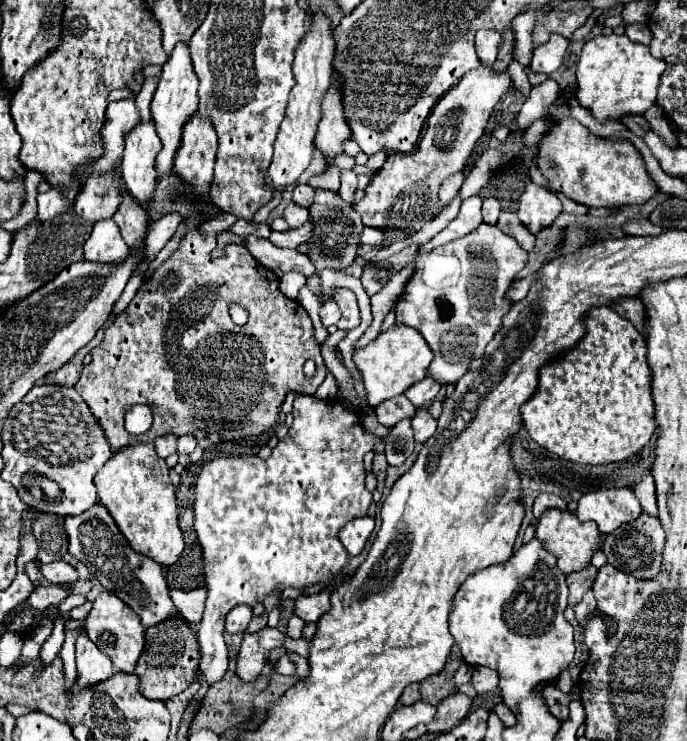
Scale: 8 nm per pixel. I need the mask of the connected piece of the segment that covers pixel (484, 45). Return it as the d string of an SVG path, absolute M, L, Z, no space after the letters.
M478 30L476 32L476 52L478 52L478 58L484 60L486 64L496 60L498 46L500 46L500 32L496 32L496 30Z

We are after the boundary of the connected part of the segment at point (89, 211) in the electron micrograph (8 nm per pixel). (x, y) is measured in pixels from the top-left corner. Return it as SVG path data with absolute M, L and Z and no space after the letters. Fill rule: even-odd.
M96 174L86 180L82 190L76 196L74 212L86 222L98 222L104 218L112 218L120 204L120 192L124 184L108 174Z

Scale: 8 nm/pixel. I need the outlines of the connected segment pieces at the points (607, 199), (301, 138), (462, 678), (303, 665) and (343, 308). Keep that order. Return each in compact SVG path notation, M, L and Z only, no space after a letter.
M574 118L548 124L548 130L538 144L536 160L554 192L590 208L642 204L656 192L656 184L648 176L644 160L640 160L640 152L634 144L628 140L598 138Z
M316 14L314 26L304 36L302 44L296 50L294 58L294 76L296 84L290 92L288 108L284 120L278 130L278 138L274 142L274 158L266 172L266 186L270 192L284 192L288 186L296 184L298 176L308 168L312 154L314 154L314 138L316 138L316 124L320 122L320 100L324 92L328 92L330 76L332 76L332 56L334 56L334 38L332 30L328 28L328 20Z
M462 664L462 666L458 668L456 676L454 676L454 684L456 684L456 688L460 688L460 686L462 686L462 684L466 684L466 682L470 682L473 672L474 668L472 668L470 664Z
M288 652L288 656L290 656L292 662L296 662L296 676L298 676L298 678L308 676L308 660L302 658L302 656L298 656L296 652Z
M336 288L336 292L332 292L332 300L338 302L338 308L342 312L342 318L336 326L340 330L356 328L360 324L360 310L356 304L356 296L352 296L352 292L348 292L348 288Z

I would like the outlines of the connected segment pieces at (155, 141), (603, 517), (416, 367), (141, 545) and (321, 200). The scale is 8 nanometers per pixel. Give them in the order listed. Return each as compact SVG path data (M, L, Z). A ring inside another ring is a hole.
M140 122L126 134L126 148L120 162L126 190L140 202L148 204L156 190L156 156L160 138L154 122Z
M594 488L578 500L576 508L576 516L582 522L596 522L602 534L610 534L620 524L636 520L640 512L640 502L628 488Z
M394 324L390 330L378 334L378 338L372 340L368 346L354 350L354 362L362 372L370 406L378 406L380 402L400 396L412 384L424 380L426 368L432 362L432 350L420 336L420 332L416 332L416 328Z
M152 442L120 448L112 460L108 460L108 464L104 464L104 468L96 474L100 502L108 508L126 540L136 552L154 558L162 566L174 564L184 550L184 538L178 528L174 486L168 474L170 468L166 460L156 456Z
M316 190L316 198L310 206L310 224L312 224L312 236L308 238L308 258L312 260L316 268L316 276L310 276L306 286L316 294L320 302L328 300L322 296L322 286L320 286L320 272L324 268L332 270L342 270L346 268L346 258L356 258L358 248L360 248L360 234L364 230L364 224L360 220L360 214L356 214L352 204L346 204L338 192L332 190Z

